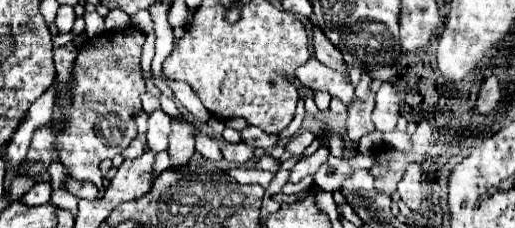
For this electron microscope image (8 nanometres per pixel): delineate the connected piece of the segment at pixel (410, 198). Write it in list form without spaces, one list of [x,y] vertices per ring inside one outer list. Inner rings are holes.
[[[409,164],[403,180],[399,182],[399,196],[401,200],[413,210],[419,212],[421,208],[421,164]]]

